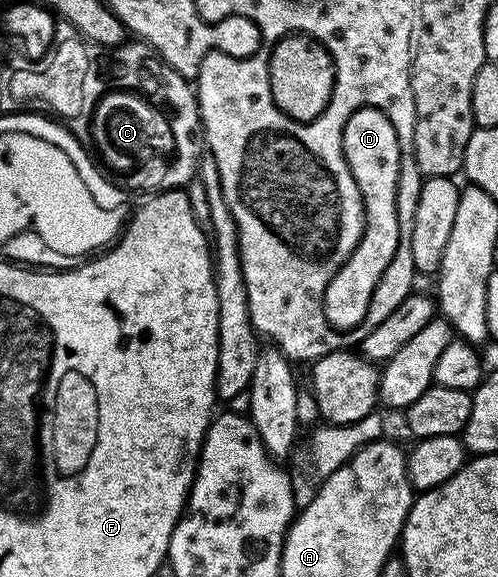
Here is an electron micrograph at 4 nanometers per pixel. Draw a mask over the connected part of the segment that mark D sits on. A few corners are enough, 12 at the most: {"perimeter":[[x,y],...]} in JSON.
{"perimeter":[[360,108],[343,153],[363,195],[364,235],[324,292],[337,332],[365,318],[397,250],[401,147]]}

